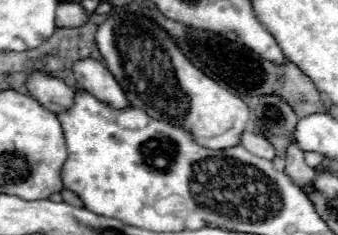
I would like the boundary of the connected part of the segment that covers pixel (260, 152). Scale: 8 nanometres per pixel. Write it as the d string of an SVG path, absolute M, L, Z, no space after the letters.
M245 130L245 132L243 132L241 144L243 144L249 152L253 152L253 154L257 154L257 156L261 156L261 158L273 160L273 156L275 156L275 148L271 146L271 142L269 142L267 138L251 132L251 130Z

